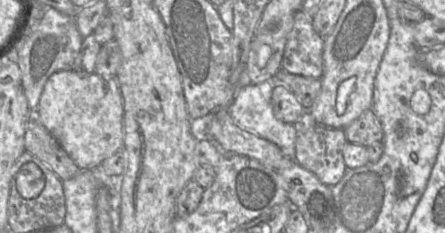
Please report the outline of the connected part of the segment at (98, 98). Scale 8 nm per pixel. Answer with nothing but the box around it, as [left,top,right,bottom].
[36,70,124,169]

